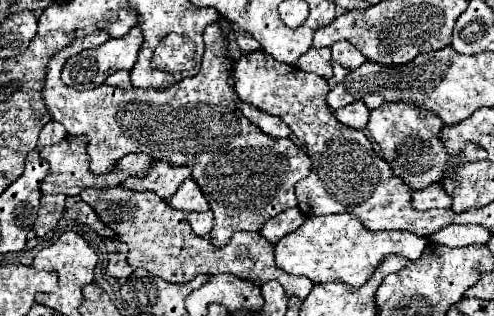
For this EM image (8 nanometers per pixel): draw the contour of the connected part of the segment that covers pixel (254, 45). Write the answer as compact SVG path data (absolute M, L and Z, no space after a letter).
M236 33L236 41L240 43L240 49L242 49L242 51L246 51L246 53L252 53L252 51L262 49L262 47L260 47L260 43L258 43L254 37L244 35L244 33Z

